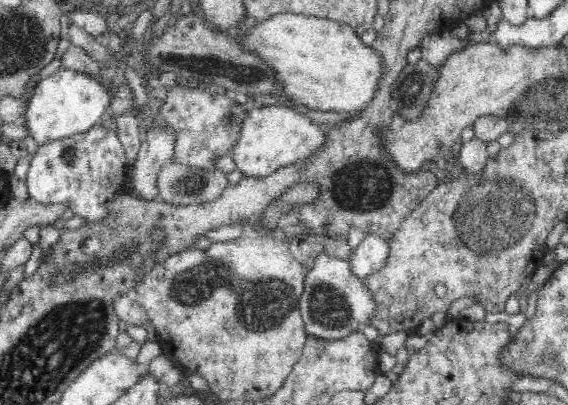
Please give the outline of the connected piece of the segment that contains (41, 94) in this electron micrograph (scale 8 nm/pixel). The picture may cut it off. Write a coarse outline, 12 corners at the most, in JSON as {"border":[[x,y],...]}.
{"border":[[59,69],[26,111],[38,146],[88,132],[110,111],[96,78]]}

